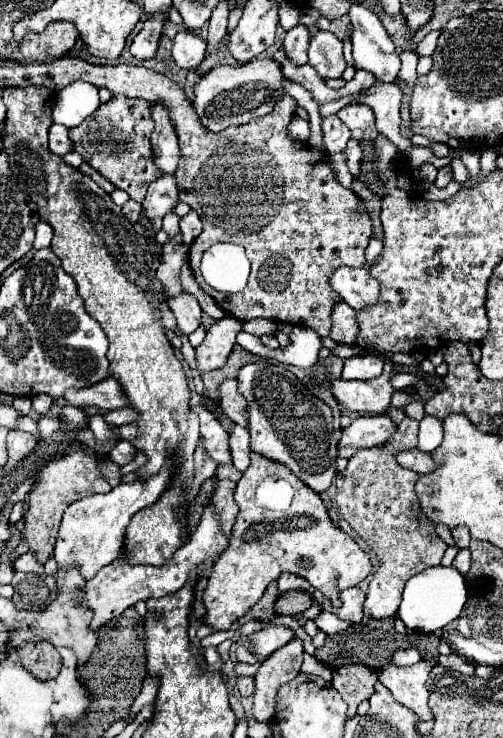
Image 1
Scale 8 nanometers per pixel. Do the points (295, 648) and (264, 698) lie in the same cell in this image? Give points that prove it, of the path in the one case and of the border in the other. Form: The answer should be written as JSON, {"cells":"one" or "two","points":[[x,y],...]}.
{"cells":"one","points":[[276,672]]}

